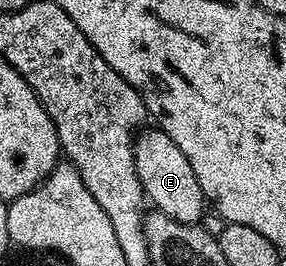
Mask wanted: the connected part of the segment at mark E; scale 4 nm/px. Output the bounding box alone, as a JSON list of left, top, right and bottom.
[133,130,207,224]

